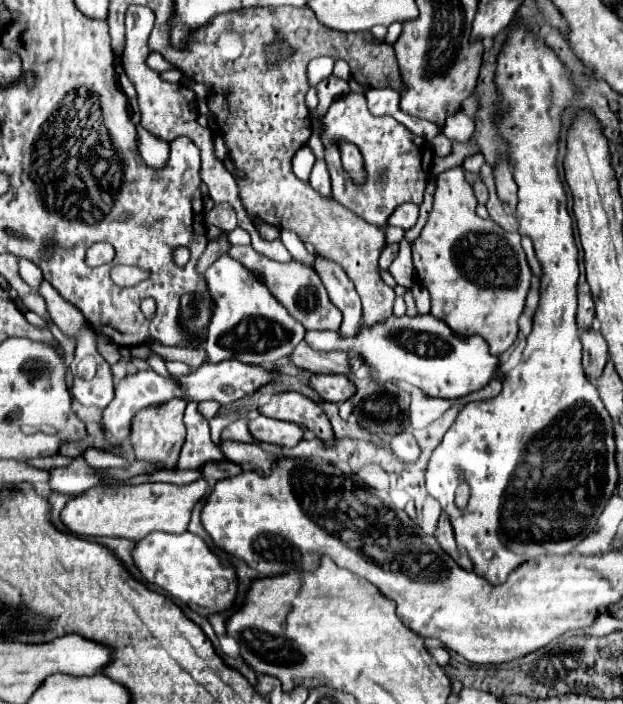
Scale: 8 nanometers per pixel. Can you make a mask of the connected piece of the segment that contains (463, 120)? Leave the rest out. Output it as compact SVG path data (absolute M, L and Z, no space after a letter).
M457 112L457 116L451 116L447 122L445 122L445 128L443 128L443 134L451 140L451 142L469 142L471 136L475 132L475 122L463 114L463 112Z

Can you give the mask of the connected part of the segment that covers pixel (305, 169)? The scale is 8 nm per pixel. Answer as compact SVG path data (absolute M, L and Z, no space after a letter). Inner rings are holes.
M309 146L301 148L292 159L292 170L294 174L299 179L307 182L315 160L316 157Z

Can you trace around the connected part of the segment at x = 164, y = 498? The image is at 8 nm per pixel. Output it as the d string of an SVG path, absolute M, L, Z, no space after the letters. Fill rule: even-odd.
M199 478L185 486L147 482L147 484L115 484L115 486L95 486L71 502L67 502L61 512L63 524L81 536L123 536L131 540L143 540L149 532L169 532L183 534L191 522L193 506L207 496L209 484Z

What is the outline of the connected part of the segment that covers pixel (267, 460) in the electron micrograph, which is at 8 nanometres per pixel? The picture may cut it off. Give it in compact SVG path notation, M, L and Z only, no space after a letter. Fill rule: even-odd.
M224 441L219 448L226 459L241 466L243 470L257 470L257 472L269 472L275 456L261 450L257 442Z

